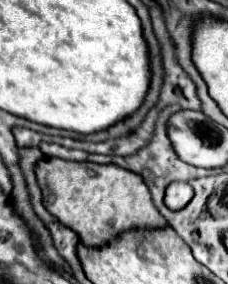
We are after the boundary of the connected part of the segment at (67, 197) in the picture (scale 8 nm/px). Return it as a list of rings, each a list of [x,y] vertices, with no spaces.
[[[42,158],[34,166],[46,210],[64,226],[72,228],[84,244],[104,246],[128,228],[166,226],[166,220],[152,202],[142,176],[116,164],[70,162],[62,158]]]

